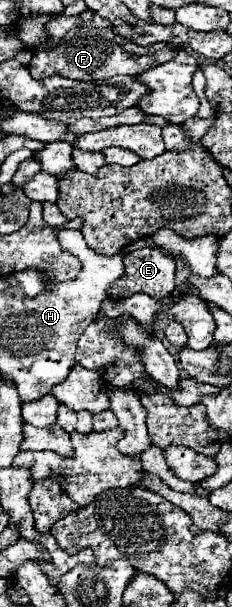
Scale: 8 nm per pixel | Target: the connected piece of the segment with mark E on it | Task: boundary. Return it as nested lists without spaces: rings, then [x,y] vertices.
[[[139,248],[133,252],[133,256],[123,258],[125,264],[125,280],[123,282],[113,282],[109,287],[109,296],[133,296],[137,292],[145,292],[153,298],[165,298],[175,290],[175,260],[169,256],[169,252],[161,248]]]

